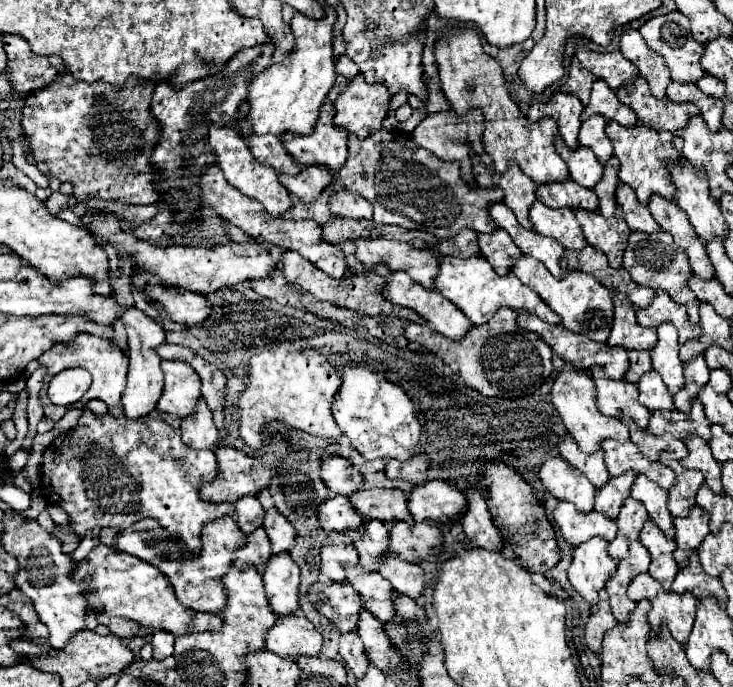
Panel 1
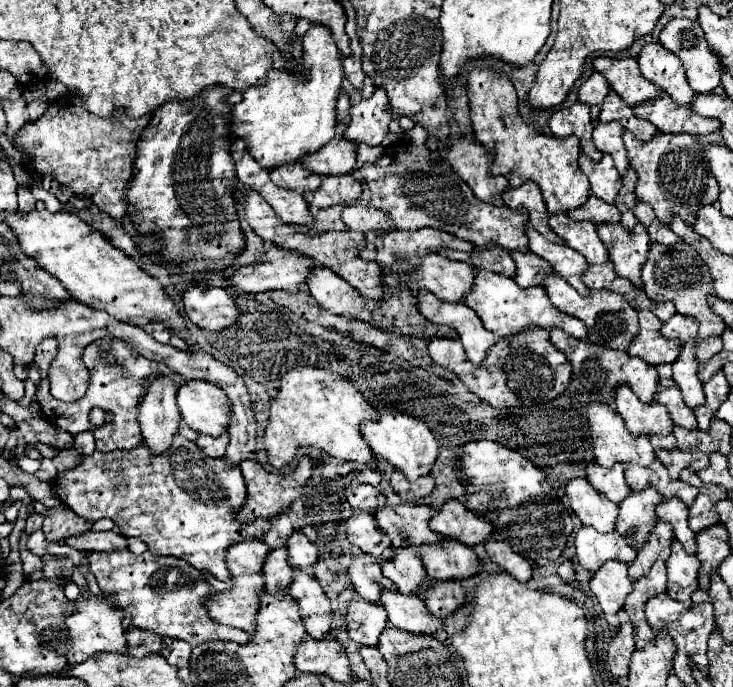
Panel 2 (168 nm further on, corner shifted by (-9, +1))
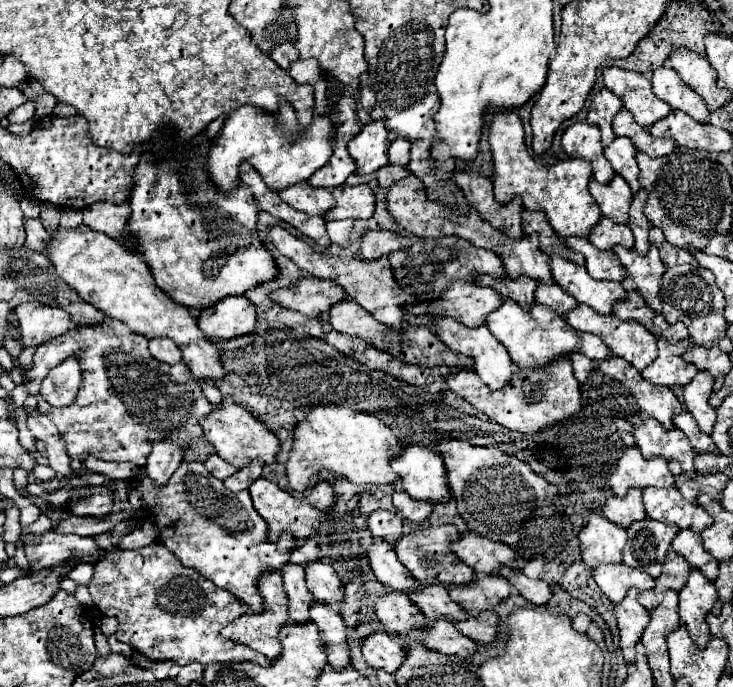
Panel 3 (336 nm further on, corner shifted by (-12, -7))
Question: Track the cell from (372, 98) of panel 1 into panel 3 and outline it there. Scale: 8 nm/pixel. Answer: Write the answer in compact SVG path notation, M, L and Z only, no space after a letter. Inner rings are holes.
M384 120L370 122L348 144L348 152L356 162L358 174L372 174L388 164L388 130Z

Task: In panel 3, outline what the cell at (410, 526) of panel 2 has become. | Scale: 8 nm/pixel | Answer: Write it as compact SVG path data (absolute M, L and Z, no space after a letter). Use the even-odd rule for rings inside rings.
M440 524L440 526L418 526L416 532L406 534L396 546L398 560L410 570L410 574L424 586L428 584L442 584L442 586L464 586L474 580L474 570L458 560L458 556L450 550L450 544L460 538L460 532L456 526Z

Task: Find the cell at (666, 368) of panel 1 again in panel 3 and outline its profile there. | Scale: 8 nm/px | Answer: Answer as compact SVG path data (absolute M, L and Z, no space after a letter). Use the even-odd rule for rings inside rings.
M698 372L698 376L684 386L684 402L686 410L696 418L700 430L704 434L712 434L716 422L716 410L708 404L708 396L712 394L714 378L708 372Z

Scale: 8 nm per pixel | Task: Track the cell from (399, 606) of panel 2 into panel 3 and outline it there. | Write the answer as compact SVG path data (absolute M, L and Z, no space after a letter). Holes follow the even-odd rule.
M436 620L424 638L424 646L440 654L460 656L466 660L472 658L472 654L478 650L478 644L460 634L450 620Z

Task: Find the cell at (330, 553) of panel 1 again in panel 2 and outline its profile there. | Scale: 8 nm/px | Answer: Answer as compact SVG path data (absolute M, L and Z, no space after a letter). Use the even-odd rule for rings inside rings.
M353 550L351 554L351 566L345 570L345 578L367 602L379 602L381 588L393 588L393 582L381 574L377 558L357 550Z

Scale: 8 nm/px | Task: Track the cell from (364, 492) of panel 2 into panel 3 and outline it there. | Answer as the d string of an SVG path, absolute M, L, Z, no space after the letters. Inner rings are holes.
M378 510L378 512L370 514L368 528L374 538L388 540L388 544L396 544L396 540L400 540L400 536L404 536L402 518L388 510Z

